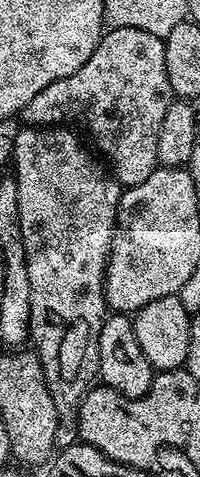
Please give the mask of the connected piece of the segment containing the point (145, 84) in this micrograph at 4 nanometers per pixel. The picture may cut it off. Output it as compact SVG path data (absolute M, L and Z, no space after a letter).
M119 26L102 36L91 59L79 71L51 83L51 87L43 87L25 105L23 117L33 127L61 127L78 121L101 148L100 156L107 162L111 176L118 185L128 187L143 183L158 168L159 126L174 99L171 79L167 79L164 40L150 31Z

